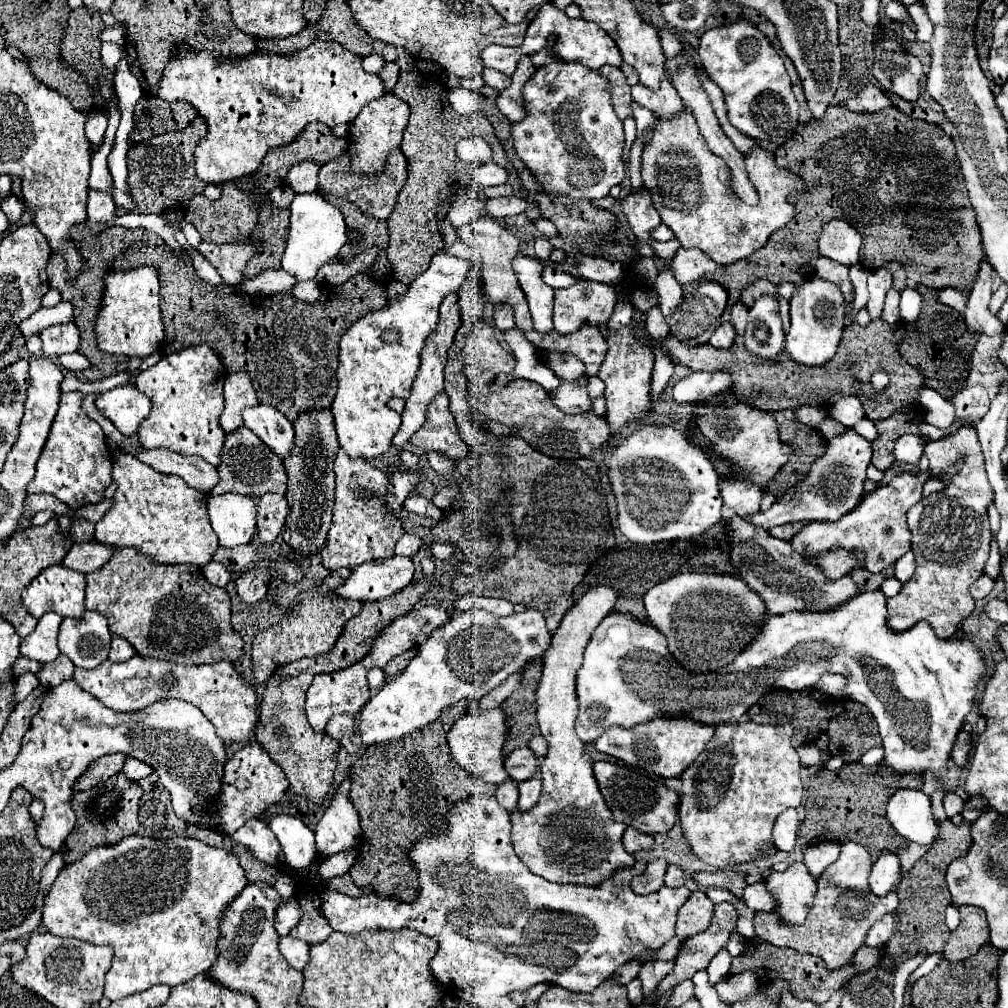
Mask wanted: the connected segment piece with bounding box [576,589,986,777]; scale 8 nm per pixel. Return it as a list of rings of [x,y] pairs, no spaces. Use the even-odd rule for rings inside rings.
[[[880,589],[860,593],[844,607],[828,613],[792,611],[774,615],[732,663],[710,673],[690,673],[682,667],[670,653],[666,637],[656,627],[642,623],[630,613],[608,613],[608,617],[596,627],[576,677],[580,703],[576,733],[582,743],[590,745],[610,727],[632,729],[640,723],[652,721],[654,717],[684,715],[714,727],[720,723],[738,723],[766,691],[802,691],[814,687],[824,673],[846,675],[846,695],[868,705],[884,741],[884,763],[888,769],[896,773],[932,773],[936,777],[946,777],[946,763],[952,757],[956,733],[962,729],[962,723],[976,701],[976,691],[986,677],[986,659],[968,639],[938,639],[926,621],[904,633],[890,631],[886,625],[886,597]]]

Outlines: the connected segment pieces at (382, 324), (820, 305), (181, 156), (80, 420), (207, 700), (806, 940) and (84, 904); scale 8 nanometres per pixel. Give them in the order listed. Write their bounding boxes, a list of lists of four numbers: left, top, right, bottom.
[[332,188,470,459],[784,277,846,367],[128,117,206,213],[28,391,112,507],[74,655,258,743],[754,841,898,955],[42,835,246,1001]]

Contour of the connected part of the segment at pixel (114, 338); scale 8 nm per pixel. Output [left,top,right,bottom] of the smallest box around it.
[96,267,164,357]

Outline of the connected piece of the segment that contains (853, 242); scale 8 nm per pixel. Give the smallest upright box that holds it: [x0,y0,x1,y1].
[818,221,860,265]

